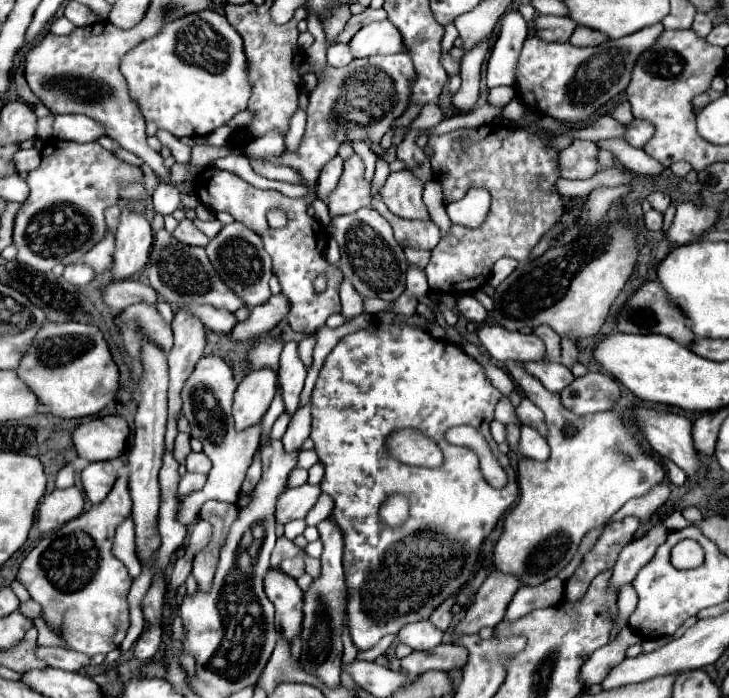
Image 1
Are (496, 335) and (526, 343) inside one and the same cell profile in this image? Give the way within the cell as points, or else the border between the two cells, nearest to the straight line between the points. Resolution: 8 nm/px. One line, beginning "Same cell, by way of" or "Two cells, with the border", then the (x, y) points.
Same cell, by way of (511, 338)

